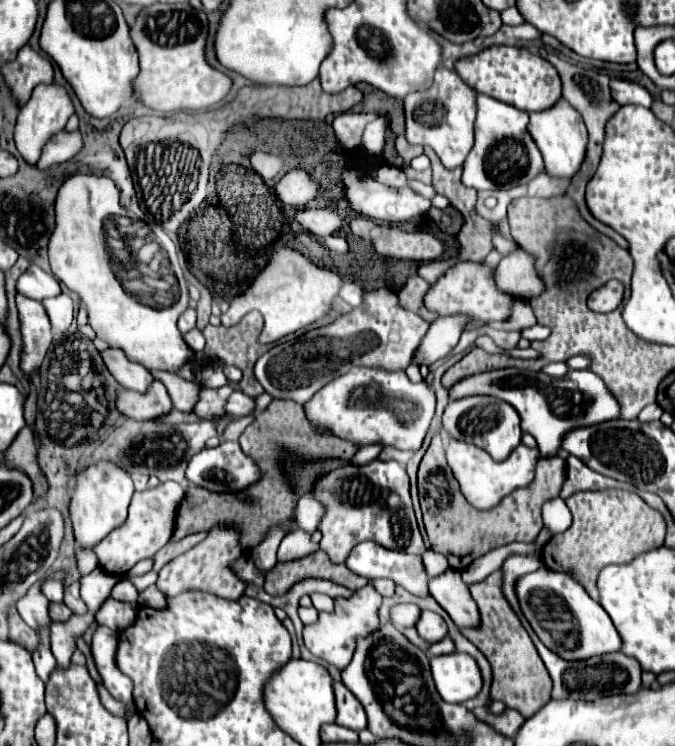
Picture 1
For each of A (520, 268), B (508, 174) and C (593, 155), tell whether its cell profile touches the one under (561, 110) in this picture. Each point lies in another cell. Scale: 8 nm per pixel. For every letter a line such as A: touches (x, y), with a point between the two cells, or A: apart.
A: apart
B: touches (534, 141)
C: touches (586, 131)

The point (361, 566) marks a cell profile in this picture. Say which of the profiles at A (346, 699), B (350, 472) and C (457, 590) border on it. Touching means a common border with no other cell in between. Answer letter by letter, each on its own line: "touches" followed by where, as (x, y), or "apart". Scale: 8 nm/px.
A: apart
B: touches (381, 546)
C: touches (428, 585)

